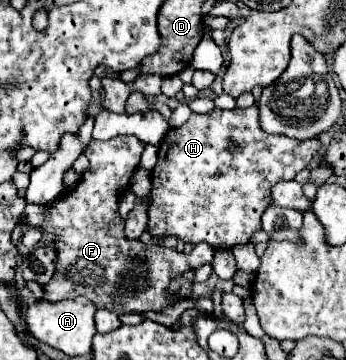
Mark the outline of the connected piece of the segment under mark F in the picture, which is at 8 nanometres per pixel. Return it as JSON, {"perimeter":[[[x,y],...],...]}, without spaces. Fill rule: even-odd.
{"perimeter":[[[120,137],[118,143],[116,139],[92,141],[86,149],[90,167],[82,173],[80,183],[70,193],[52,203],[26,205],[22,217],[26,217],[30,225],[40,225],[56,237],[56,273],[44,287],[44,301],[74,299],[82,295],[98,309],[108,309],[118,317],[162,311],[176,303],[176,295],[168,295],[170,281],[192,267],[192,257],[194,265],[202,265],[202,261],[198,261],[202,257],[196,257],[194,251],[186,255],[172,247],[146,245],[140,239],[128,239],[124,235],[124,219],[118,213],[118,199],[128,191],[144,147],[146,143],[136,137]]]}

